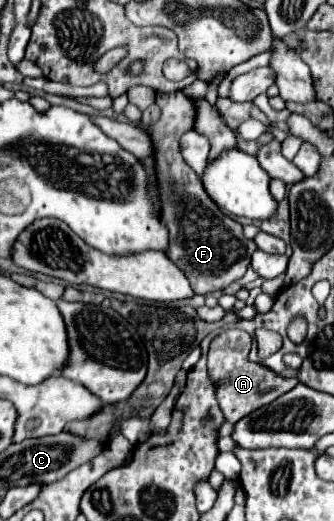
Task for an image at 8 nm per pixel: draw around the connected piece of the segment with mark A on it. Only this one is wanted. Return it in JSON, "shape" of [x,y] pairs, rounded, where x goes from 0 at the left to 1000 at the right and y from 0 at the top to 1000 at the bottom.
{"shape":[[[680,631],[668,639],[656,639],[650,647],[638,647],[632,662],[626,662],[626,678],[620,678],[620,708],[632,716],[632,724],[644,724],[644,731],[656,727],[656,777],[662,789],[674,797],[674,804],[704,816],[704,808],[716,808],[716,800],[734,800],[740,793],[823,770],[829,762],[841,762],[847,754],[859,754],[871,743],[883,743],[895,735],[889,724],[841,724],[823,712],[811,712],[805,704],[781,701],[781,697],[751,697],[740,693],[751,670],[751,647],[740,635],[722,631]]]}

